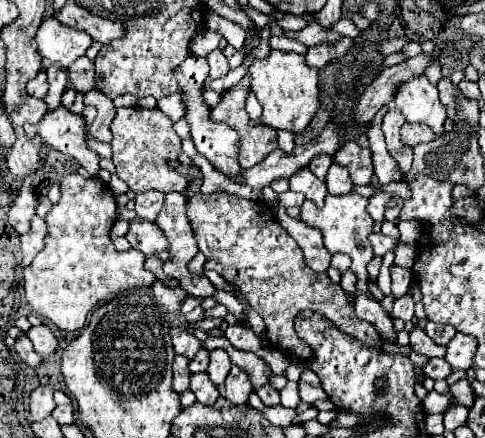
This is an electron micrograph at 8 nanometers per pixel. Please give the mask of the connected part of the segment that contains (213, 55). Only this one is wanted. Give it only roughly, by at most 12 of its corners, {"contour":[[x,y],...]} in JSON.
{"contour":[[220,48],[212,50],[206,60],[210,78],[228,74],[228,60]]}

